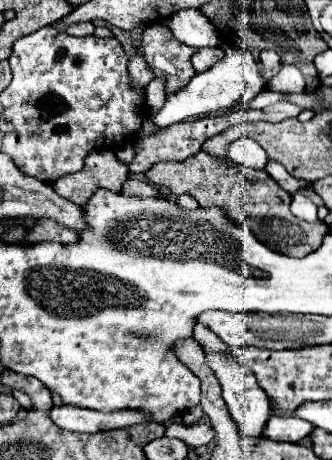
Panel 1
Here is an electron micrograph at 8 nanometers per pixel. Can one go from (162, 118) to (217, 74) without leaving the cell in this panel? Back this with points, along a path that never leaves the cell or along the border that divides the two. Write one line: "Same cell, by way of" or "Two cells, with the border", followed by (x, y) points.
Same cell, by way of (198, 88)

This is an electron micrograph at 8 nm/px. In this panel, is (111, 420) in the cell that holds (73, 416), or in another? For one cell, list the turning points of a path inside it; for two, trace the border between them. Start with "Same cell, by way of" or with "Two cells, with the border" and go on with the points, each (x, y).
Same cell, by way of (75, 414)

